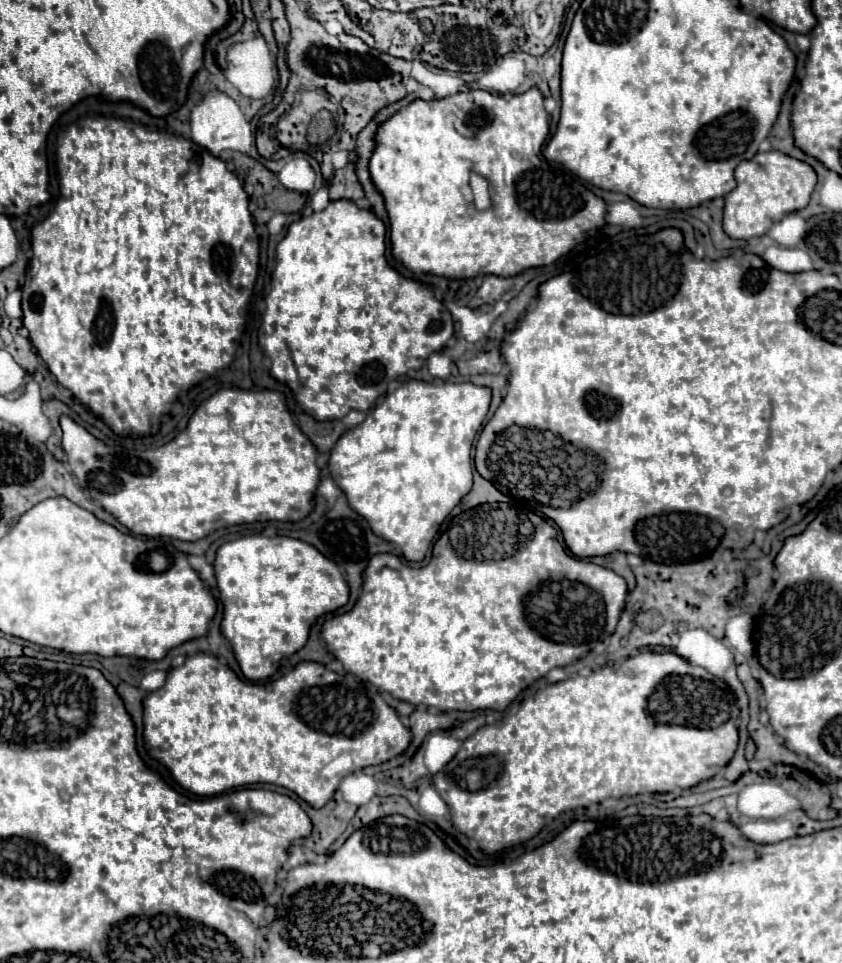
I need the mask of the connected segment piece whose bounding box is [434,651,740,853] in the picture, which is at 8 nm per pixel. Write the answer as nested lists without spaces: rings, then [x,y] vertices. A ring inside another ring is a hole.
[[[642,651],[634,657],[628,657],[624,663],[604,667],[604,669],[592,673],[590,677],[578,675],[578,677],[572,677],[566,681],[546,685],[544,689],[536,691],[532,697],[528,697],[520,705],[518,713],[506,715],[502,721],[498,721],[494,725],[486,725],[486,727],[478,729],[472,737],[468,737],[466,743],[462,743],[456,757],[440,773],[434,775],[434,787],[440,793],[440,797],[446,801],[446,805],[450,807],[452,823],[456,827],[460,827],[462,833],[476,839],[484,853],[494,853],[494,851],[500,851],[500,849],[506,849],[512,845],[526,843],[528,839],[538,835],[550,819],[556,819],[564,811],[572,811],[578,807],[590,807],[590,805],[600,803],[608,797],[620,799],[624,795],[634,797],[640,793],[670,793],[672,787],[690,789],[702,781],[708,781],[710,777],[716,775],[718,769],[728,765],[728,761],[732,759],[732,755],[738,747],[738,727],[736,727],[738,713],[740,711],[736,707],[734,693],[730,691],[730,687],[722,679],[710,675],[702,667],[688,663],[686,659],[682,659],[676,653]]]

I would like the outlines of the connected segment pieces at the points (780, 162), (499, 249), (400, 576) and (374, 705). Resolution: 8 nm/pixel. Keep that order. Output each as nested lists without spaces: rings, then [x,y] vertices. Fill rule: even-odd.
[[[782,151],[756,153],[752,159],[742,161],[736,167],[736,189],[726,195],[724,205],[724,231],[732,239],[752,239],[766,235],[774,223],[784,215],[800,211],[808,205],[816,185],[816,171]]]
[[[536,87],[522,95],[460,91],[444,99],[416,99],[390,117],[378,129],[378,147],[370,159],[370,175],[386,201],[392,229],[392,255],[414,273],[434,273],[448,279],[468,279],[488,273],[514,277],[532,267],[552,265],[592,233],[598,233],[606,225],[608,205],[586,189],[578,177],[566,179],[566,171],[550,169],[542,155],[548,133],[550,115],[542,105],[542,93]]]
[[[486,503],[486,505],[478,505],[474,509],[468,509],[450,521],[448,529],[442,531],[442,535],[434,543],[430,563],[422,569],[406,567],[392,553],[374,555],[364,571],[364,587],[362,587],[360,601],[356,603],[356,607],[352,611],[328,619],[322,625],[322,639],[328,643],[330,653],[338,661],[342,661],[346,671],[366,679],[380,691],[386,691],[400,701],[408,701],[412,705],[436,707],[442,711],[478,711],[478,709],[504,711],[516,699],[516,695],[522,689],[526,689],[530,683],[544,677],[554,667],[562,667],[572,661],[578,661],[580,657],[584,657],[592,651],[592,645],[610,637],[620,621],[620,613],[624,609],[626,595],[628,595],[628,585],[626,585],[624,577],[616,575],[612,569],[606,569],[606,567],[600,567],[600,565],[588,563],[588,561],[580,561],[580,559],[568,555],[566,549],[558,541],[556,529],[544,517],[536,515],[534,511],[516,509],[508,503]]]
[[[198,653],[196,657],[188,657],[186,663],[182,667],[174,667],[168,671],[168,679],[164,683],[164,687],[160,687],[158,691],[150,693],[146,699],[144,699],[144,741],[148,745],[148,751],[154,759],[162,761],[172,777],[190,793],[194,795],[200,795],[200,797],[210,797],[210,795],[218,795],[226,789],[234,789],[234,787],[242,787],[242,785],[252,785],[252,783],[274,783],[274,785],[280,785],[280,787],[286,787],[290,791],[294,791],[300,799],[304,799],[306,803],[310,803],[314,809],[320,809],[324,807],[336,793],[340,781],[344,775],[348,775],[350,771],[354,769],[362,769],[362,767],[368,767],[368,765],[380,765],[392,757],[398,757],[402,755],[408,747],[410,747],[410,741],[412,741],[412,735],[410,735],[410,729],[402,725],[396,709],[392,709],[380,693],[374,693],[374,687],[370,687],[366,681],[362,679],[356,679],[352,675],[338,675],[330,669],[326,669],[326,665],[318,663],[318,685],[314,685],[314,673],[310,669],[316,669],[312,667],[310,663],[300,663],[294,673],[286,673],[284,677],[272,681],[272,683],[244,683],[228,665],[220,665],[214,655],[208,655],[208,653]],[[344,753],[350,757],[352,765],[350,765],[350,771],[342,771],[338,773],[336,767],[330,767],[332,759],[344,759]]]

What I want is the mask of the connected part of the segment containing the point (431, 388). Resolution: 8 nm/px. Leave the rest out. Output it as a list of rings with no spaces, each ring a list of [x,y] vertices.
[[[412,379],[392,391],[360,425],[348,429],[334,445],[328,463],[332,479],[344,491],[350,507],[370,523],[378,537],[396,543],[406,561],[422,561],[426,557],[450,511],[472,491],[470,451],[488,413],[490,399],[492,389],[474,383],[428,383]]]

